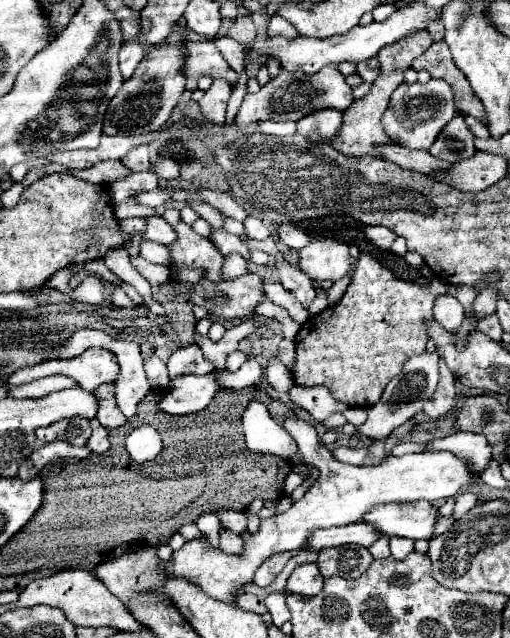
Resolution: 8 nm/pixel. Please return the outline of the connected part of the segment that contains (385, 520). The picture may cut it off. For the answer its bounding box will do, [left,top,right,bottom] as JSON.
[364,501,438,541]

